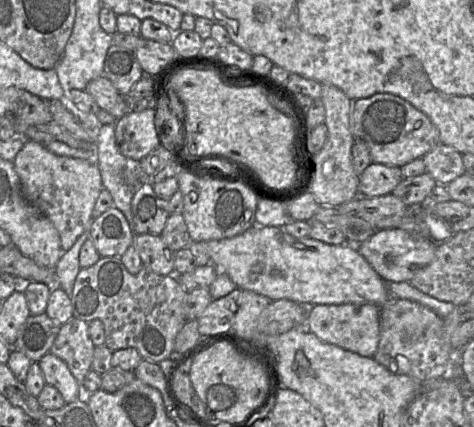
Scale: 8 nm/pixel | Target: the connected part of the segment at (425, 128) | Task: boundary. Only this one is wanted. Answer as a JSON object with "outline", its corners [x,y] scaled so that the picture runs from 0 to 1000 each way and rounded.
{"outline":[[[802,215],[747,234],[738,265],[738,302],[749,328],[766,328],[789,382],[846,391],[890,370],[928,337],[926,307],[909,279],[854,232]]]}

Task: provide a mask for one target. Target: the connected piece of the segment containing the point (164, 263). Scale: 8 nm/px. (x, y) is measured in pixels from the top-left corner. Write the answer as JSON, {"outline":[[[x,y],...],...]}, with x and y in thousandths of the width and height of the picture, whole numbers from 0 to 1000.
{"outline":[[[319,548],[283,550],[285,576],[295,607],[308,625],[342,646],[367,644],[367,597],[338,553]]]}

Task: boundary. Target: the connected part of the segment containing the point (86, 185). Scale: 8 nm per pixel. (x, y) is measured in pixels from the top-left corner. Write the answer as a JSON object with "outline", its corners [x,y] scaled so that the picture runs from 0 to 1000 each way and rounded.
{"outline":[[[68,328],[53,330],[27,382],[49,461],[110,520],[124,546],[129,583],[141,590],[175,543],[190,541],[194,494],[217,443],[205,384],[200,377],[118,363]]]}

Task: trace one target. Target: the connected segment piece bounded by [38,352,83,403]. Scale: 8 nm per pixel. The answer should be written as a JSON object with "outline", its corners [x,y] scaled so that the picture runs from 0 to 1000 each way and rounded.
{"outline":[[[101,824],[80,852],[97,899],[116,906],[139,944],[156,941],[175,927],[173,906],[133,843]]]}

